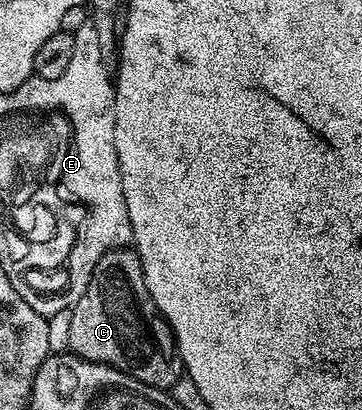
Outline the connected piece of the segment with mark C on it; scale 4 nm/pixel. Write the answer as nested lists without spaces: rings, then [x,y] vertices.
[[[130,246],[117,247],[106,251],[97,261],[91,274],[86,293],[70,308],[69,337],[65,341],[70,354],[88,359],[91,363],[104,363],[117,370],[132,375],[139,382],[150,387],[169,389],[184,374],[183,360],[175,345],[175,335],[170,325],[160,315],[149,289],[145,285],[145,273],[141,269],[139,254]]]

